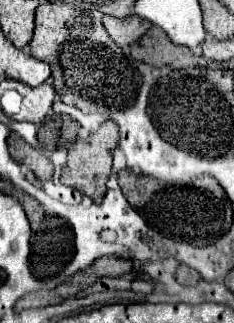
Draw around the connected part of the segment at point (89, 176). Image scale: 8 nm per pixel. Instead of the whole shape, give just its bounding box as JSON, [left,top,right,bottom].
[61,120,117,204]

